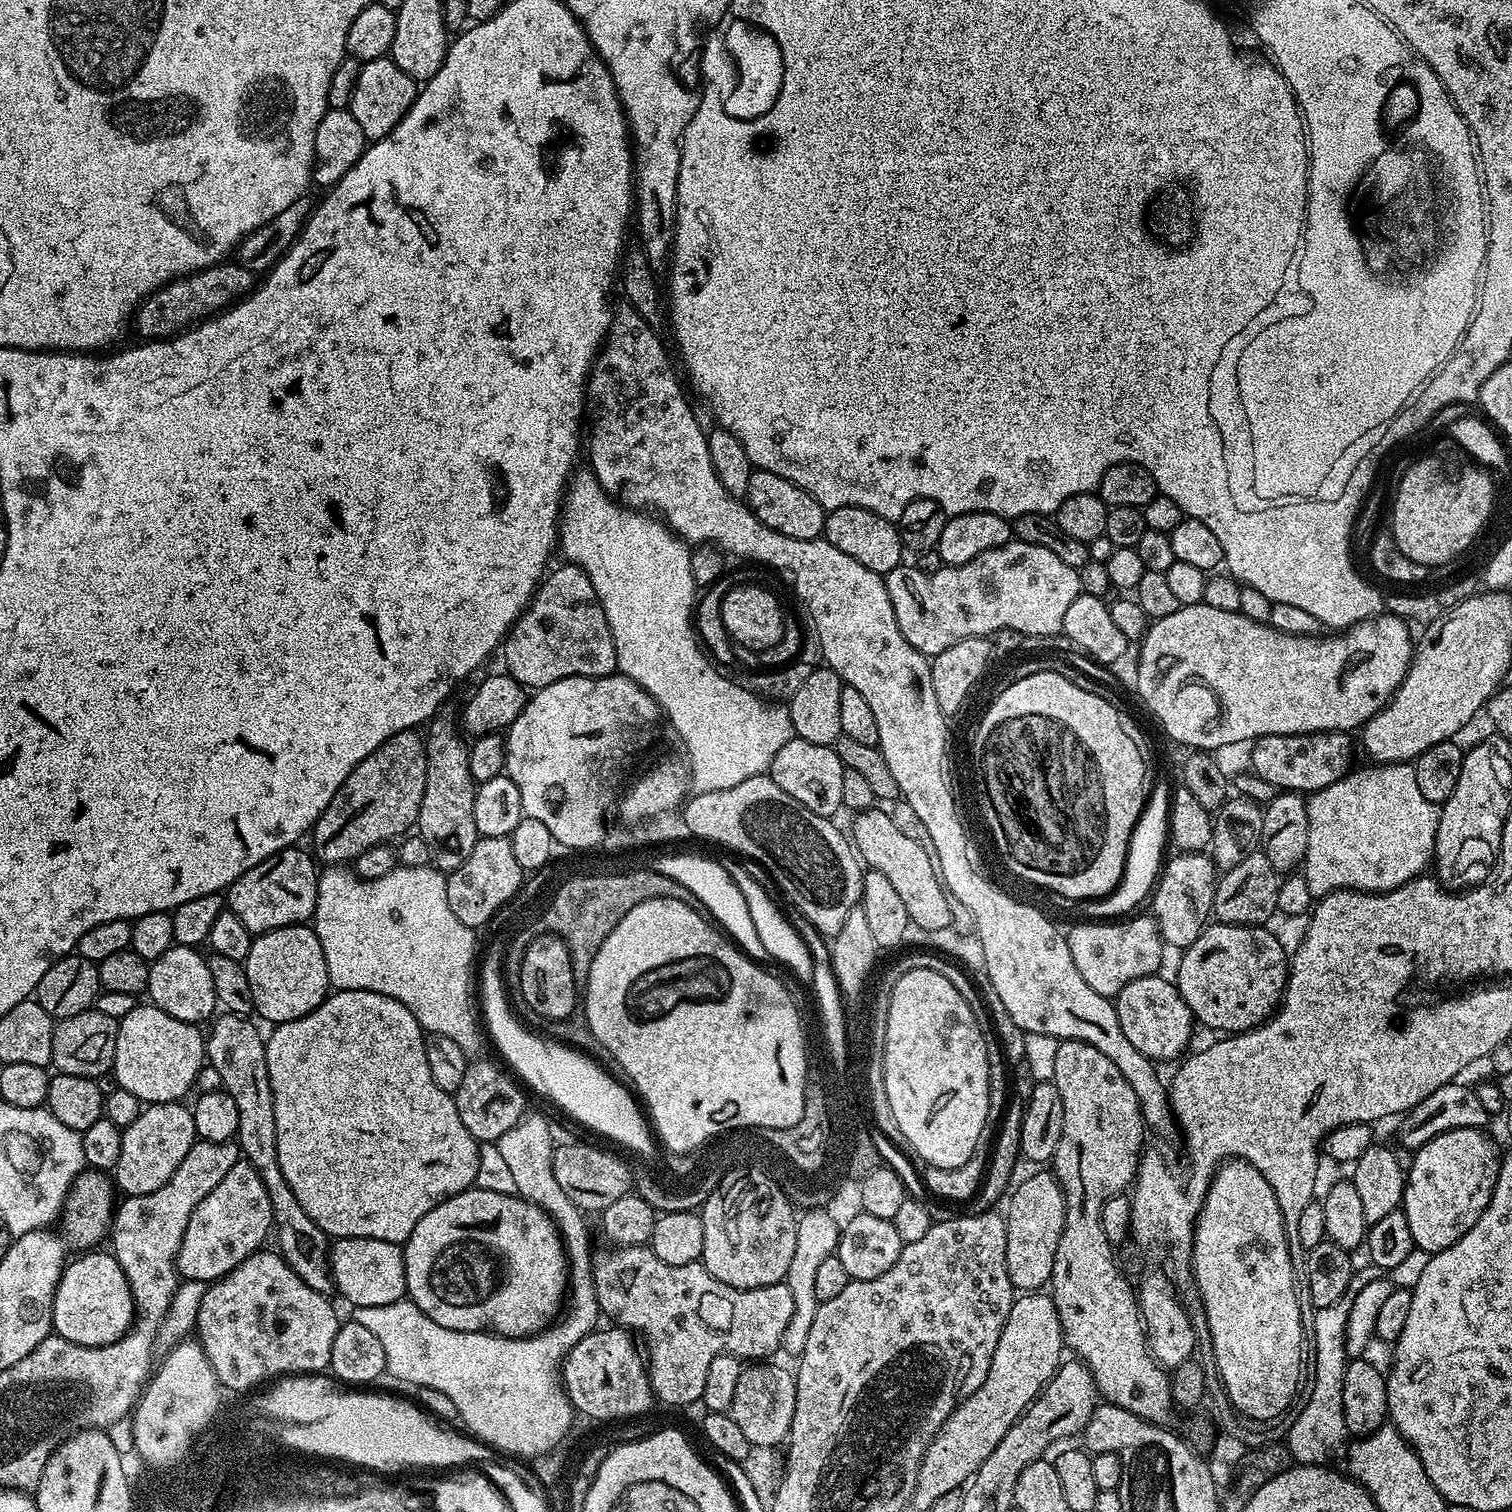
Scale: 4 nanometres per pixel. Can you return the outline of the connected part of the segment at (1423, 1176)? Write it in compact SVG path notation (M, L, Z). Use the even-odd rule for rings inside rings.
M1455 1128L1415 1149L1412 1169L1404 1182L1402 1211L1410 1222L1413 1245L1424 1254L1454 1246L1482 1218L1482 1210L1494 1194L1502 1159L1501 1149L1496 1149L1488 1134L1479 1128Z

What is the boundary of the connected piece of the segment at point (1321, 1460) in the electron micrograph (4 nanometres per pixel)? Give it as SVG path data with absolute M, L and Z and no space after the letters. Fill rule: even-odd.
M1371 1262L1360 1265L1353 1271L1349 1285L1342 1298L1330 1306L1320 1307L1313 1311L1310 1320L1314 1354L1313 1386L1309 1400L1298 1418L1293 1422L1286 1435L1286 1443L1295 1463L1307 1467L1324 1466L1332 1462L1340 1450L1345 1449L1348 1431L1345 1428L1345 1412L1342 1410L1342 1382L1349 1354L1345 1346L1346 1320L1349 1317L1353 1300L1368 1282L1378 1281L1385 1277L1386 1270L1374 1266Z

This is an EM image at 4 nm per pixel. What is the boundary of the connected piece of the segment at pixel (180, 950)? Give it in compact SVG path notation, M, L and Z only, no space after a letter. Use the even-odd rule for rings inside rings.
M173 944L170 950L166 950L166 954L162 954L162 958L149 963L146 996L158 1010L170 1014L170 1018L197 1026L203 1025L203 1020L211 1021L218 1005L214 978L210 978L210 966L205 953L184 944Z

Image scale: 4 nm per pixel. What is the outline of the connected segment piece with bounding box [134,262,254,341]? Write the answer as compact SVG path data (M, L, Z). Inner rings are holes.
M221 262L192 272L189 276L179 276L168 284L163 284L140 301L134 313L137 337L145 341L171 338L189 328L193 324L217 315L225 308L247 297L254 287L254 273L246 270L239 262Z

